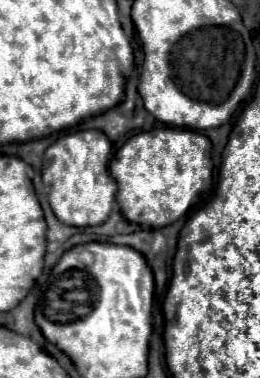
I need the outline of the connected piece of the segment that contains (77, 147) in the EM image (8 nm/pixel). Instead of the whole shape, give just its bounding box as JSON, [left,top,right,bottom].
[42,129,116,227]

